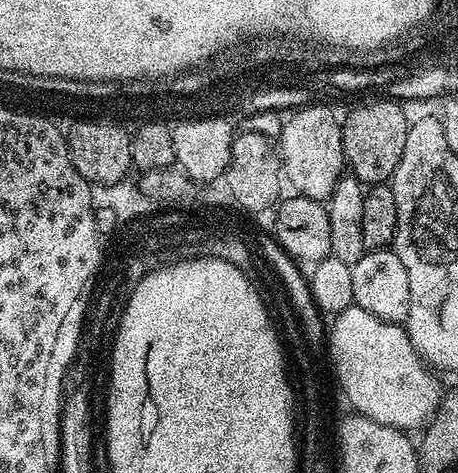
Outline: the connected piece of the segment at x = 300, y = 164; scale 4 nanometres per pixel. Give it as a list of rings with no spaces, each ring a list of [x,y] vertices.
[[[314,103],[297,107],[291,113],[293,116],[281,123],[278,151],[287,183],[293,184],[299,195],[324,202],[346,172],[344,130],[338,116],[336,120],[335,114],[326,105]]]

